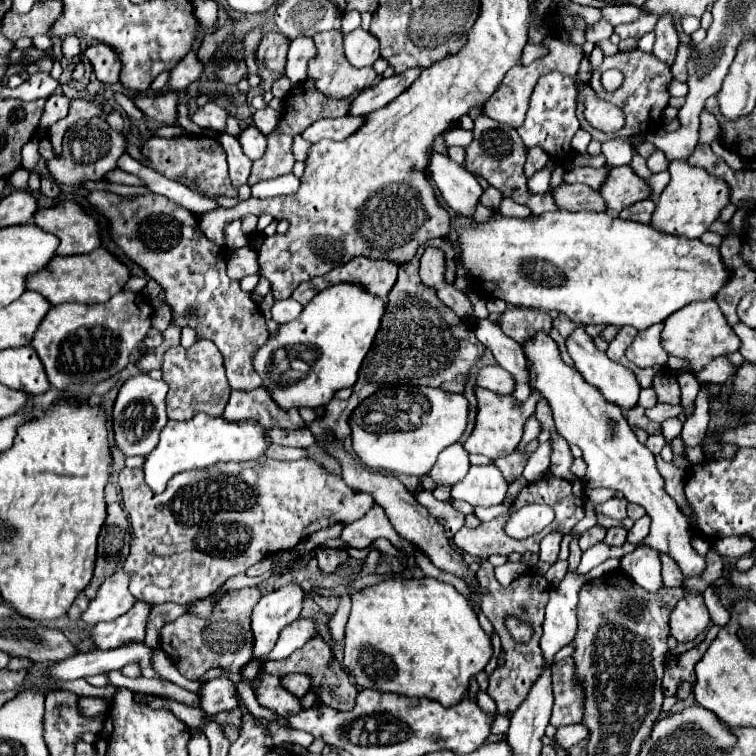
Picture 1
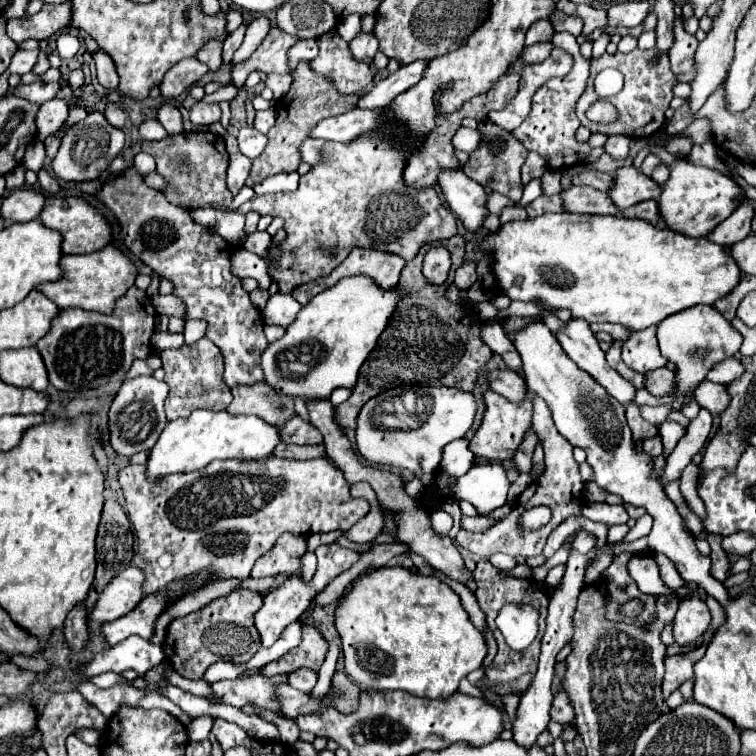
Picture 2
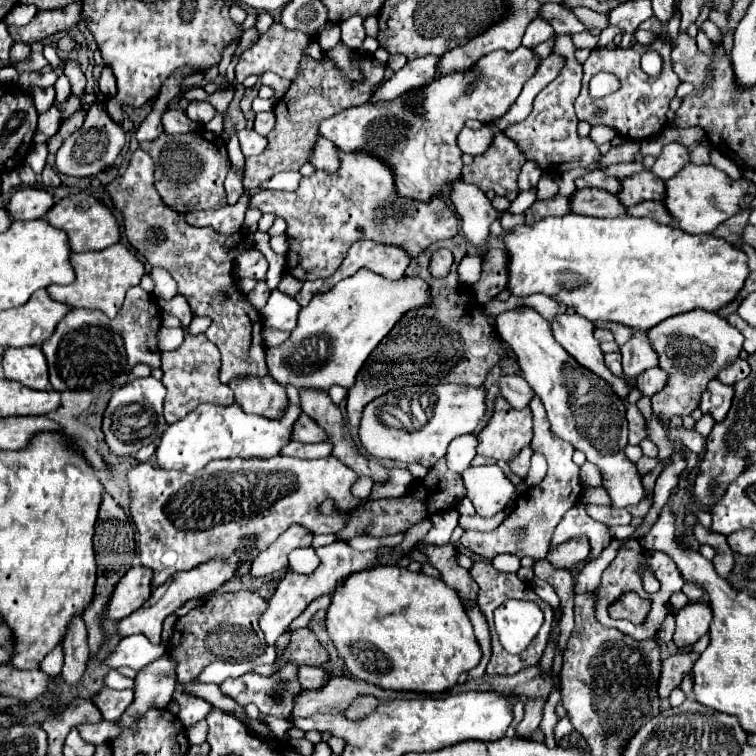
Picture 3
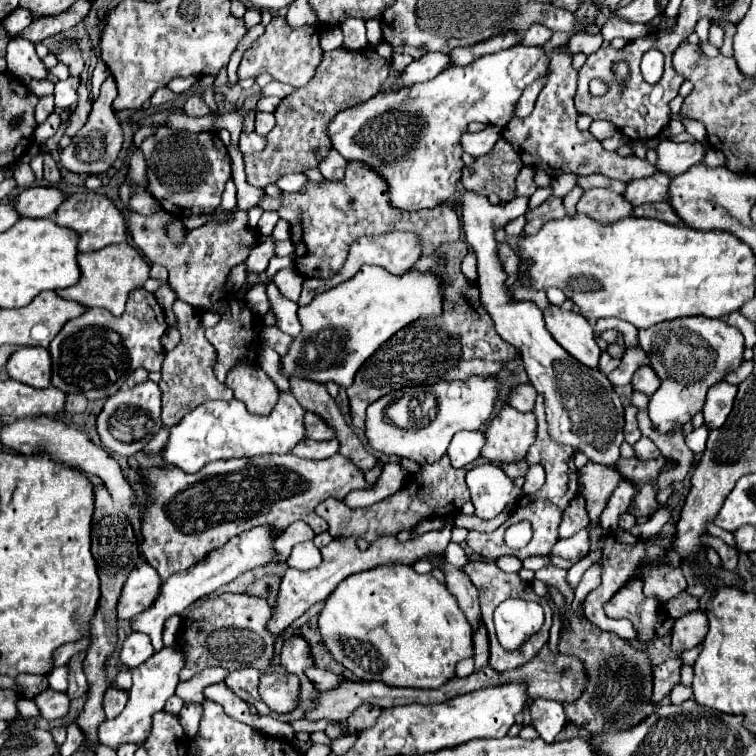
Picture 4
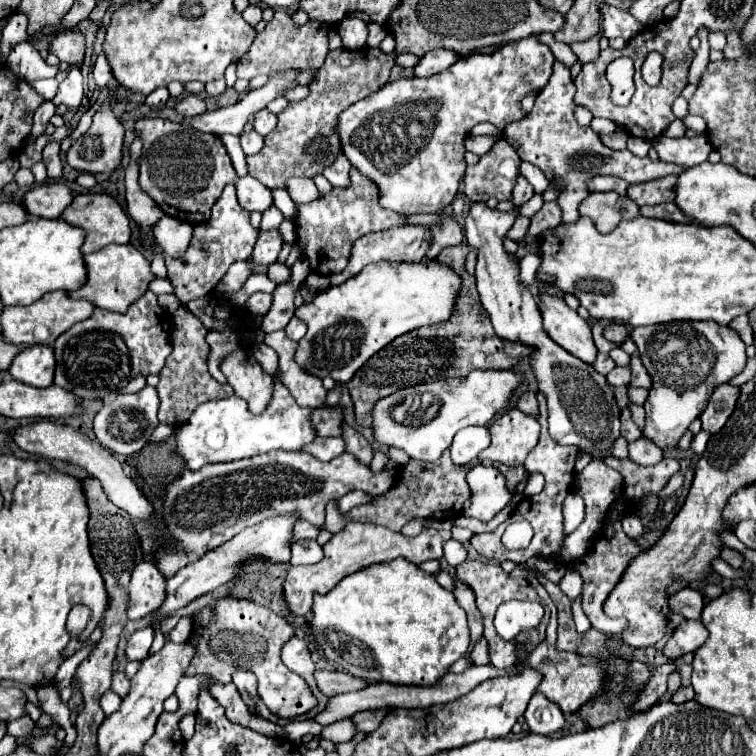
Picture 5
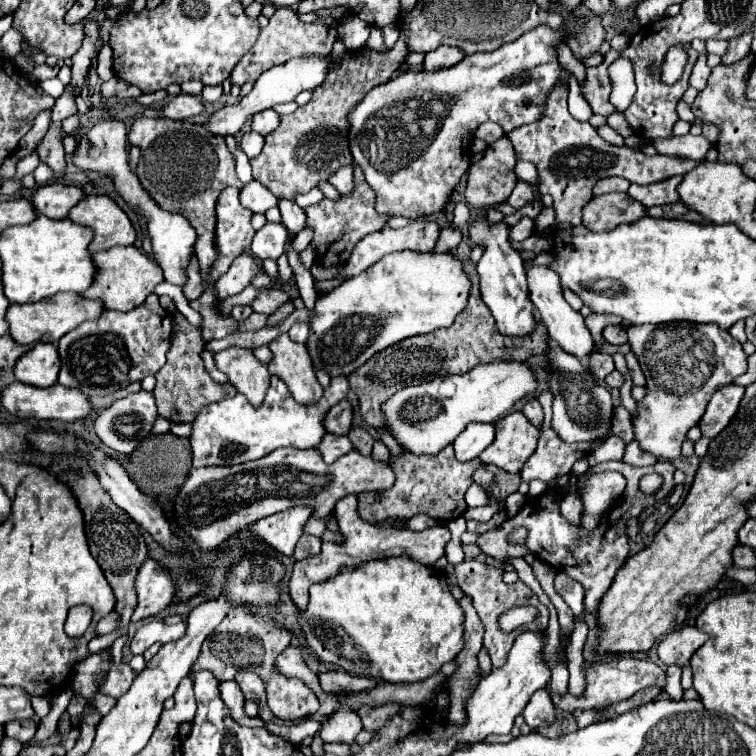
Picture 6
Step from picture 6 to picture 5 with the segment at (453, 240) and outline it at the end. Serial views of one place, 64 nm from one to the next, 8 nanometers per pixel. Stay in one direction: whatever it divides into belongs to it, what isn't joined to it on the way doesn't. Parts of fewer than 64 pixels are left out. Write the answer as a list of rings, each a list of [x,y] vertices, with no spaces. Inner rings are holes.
[[[442,214],[442,224],[432,226],[432,246],[426,252],[426,258],[436,258],[444,248],[456,246],[462,240],[464,240],[464,236],[462,236],[460,224],[454,218]]]

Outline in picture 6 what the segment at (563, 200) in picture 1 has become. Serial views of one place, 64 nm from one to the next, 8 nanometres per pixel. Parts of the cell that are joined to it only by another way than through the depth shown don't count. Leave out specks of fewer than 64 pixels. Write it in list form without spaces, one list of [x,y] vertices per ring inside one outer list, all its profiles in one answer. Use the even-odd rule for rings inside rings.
[[[610,192],[604,196],[594,196],[582,212],[582,222],[592,232],[612,230],[618,224],[634,222],[646,216],[646,206],[632,200],[624,192]]]

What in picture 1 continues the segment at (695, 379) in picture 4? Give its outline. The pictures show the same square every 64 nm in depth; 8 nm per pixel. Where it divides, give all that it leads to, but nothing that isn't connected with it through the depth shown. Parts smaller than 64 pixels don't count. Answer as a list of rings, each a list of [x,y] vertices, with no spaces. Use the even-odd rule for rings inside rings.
[[[706,300],[690,304],[688,308],[680,308],[680,312],[674,312],[672,316],[668,316],[668,320],[664,320],[662,346],[670,356],[686,360],[688,370],[692,374],[698,374],[714,358],[736,352],[740,346],[740,338],[724,320],[724,314],[720,312],[718,304],[714,300]]]

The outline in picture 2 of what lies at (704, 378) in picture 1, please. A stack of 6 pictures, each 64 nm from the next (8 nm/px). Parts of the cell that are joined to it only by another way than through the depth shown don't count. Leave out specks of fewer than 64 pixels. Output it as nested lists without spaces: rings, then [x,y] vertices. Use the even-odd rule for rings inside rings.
[[[728,358],[728,360],[724,360],[724,364],[716,364],[716,368],[710,370],[710,374],[706,378],[712,380],[712,382],[728,386],[736,378],[740,378],[744,372],[746,372],[746,368],[744,368],[744,364],[740,360]]]

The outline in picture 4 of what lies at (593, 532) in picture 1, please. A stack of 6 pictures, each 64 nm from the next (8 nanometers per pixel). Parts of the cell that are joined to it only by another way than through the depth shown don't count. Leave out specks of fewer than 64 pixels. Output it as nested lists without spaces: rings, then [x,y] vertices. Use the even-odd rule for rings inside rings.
[[[580,530],[574,536],[562,538],[554,544],[554,548],[550,552],[550,562],[558,568],[568,570],[578,560],[582,560],[588,554],[588,550],[590,550],[590,532]]]

